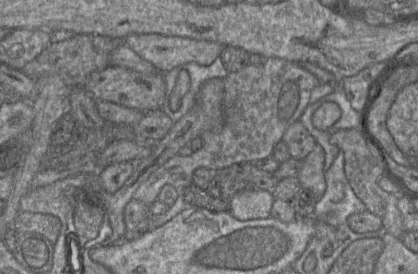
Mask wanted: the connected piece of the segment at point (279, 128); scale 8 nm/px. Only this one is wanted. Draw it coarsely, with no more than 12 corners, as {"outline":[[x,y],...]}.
{"outline":[[266,58],[224,81],[222,128],[177,154],[136,190],[150,207],[184,190],[272,156],[310,104],[318,78]]}

